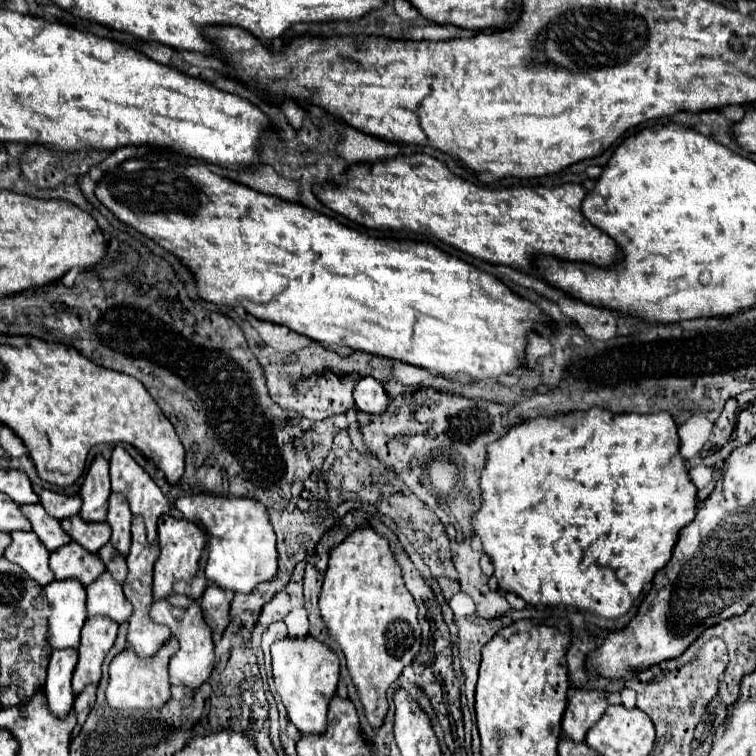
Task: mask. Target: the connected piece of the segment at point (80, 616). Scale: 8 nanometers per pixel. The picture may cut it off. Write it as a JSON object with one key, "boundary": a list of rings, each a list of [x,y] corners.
{"boundary":[[[74,579],[62,581],[52,581],[44,587],[44,593],[50,601],[52,607],[52,617],[50,617],[50,643],[54,649],[68,649],[68,647],[78,647],[80,643],[80,629],[86,621],[86,589],[82,583],[74,583]]]}

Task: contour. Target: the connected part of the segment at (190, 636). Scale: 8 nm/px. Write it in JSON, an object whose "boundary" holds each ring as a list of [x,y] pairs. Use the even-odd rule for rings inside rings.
{"boundary":[[[170,595],[170,599],[154,601],[150,615],[156,623],[168,625],[180,643],[180,649],[170,657],[170,681],[174,685],[182,683],[190,689],[200,687],[214,669],[214,641],[210,627],[206,627],[206,621],[202,619],[202,607],[198,607],[198,601],[188,595]]]}

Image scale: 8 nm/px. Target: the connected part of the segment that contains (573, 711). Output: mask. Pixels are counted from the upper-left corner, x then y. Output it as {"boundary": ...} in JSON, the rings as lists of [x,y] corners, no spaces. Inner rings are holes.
{"boundary":[[[576,689],[562,717],[562,731],[574,741],[584,741],[588,729],[602,717],[608,701],[598,689]]]}

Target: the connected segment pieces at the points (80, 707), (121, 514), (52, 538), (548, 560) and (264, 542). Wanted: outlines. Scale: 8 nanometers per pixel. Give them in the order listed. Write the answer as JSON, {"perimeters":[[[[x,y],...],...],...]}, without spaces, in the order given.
{"perimeters":[[[[96,685],[86,687],[86,691],[82,691],[82,695],[76,697],[76,701],[74,701],[74,713],[76,713],[76,717],[78,717],[78,723],[76,723],[74,731],[72,731],[74,737],[78,735],[80,727],[84,725],[90,709],[92,709],[92,705],[94,705],[94,699],[96,699]]],[[[112,493],[110,495],[110,507],[108,507],[106,521],[112,527],[112,539],[110,539],[110,543],[122,555],[128,555],[128,549],[130,549],[130,521],[132,521],[132,513],[130,513],[130,507],[128,507],[126,499],[122,499],[122,495],[118,495],[118,493]]],[[[40,503],[24,505],[22,513],[30,519],[32,531],[40,537],[40,541],[46,545],[48,551],[56,551],[58,547],[70,543],[70,535],[66,535],[66,531],[62,531],[60,521],[46,515],[46,511]]],[[[592,407],[588,411],[572,411],[556,417],[536,417],[532,421],[524,421],[520,425],[510,427],[510,431],[488,445],[488,461],[480,477],[482,489],[482,507],[474,513],[474,533],[482,539],[484,553],[492,557],[494,577],[498,579],[498,587],[504,591],[512,591],[522,597],[530,605],[568,605],[578,607],[582,611],[590,611],[592,615],[604,619],[622,617],[632,603],[642,593],[644,585],[648,585],[658,569],[662,569],[670,557],[672,549],[678,541],[678,533],[686,527],[696,515],[696,487],[688,477],[686,461],[680,455],[680,443],[676,433],[676,423],[670,413],[610,413],[600,407]]],[[[202,493],[178,499],[176,509],[184,513],[184,519],[198,523],[208,533],[208,581],[228,593],[250,593],[258,583],[270,581],[276,575],[276,535],[266,507],[256,499]]]]}

